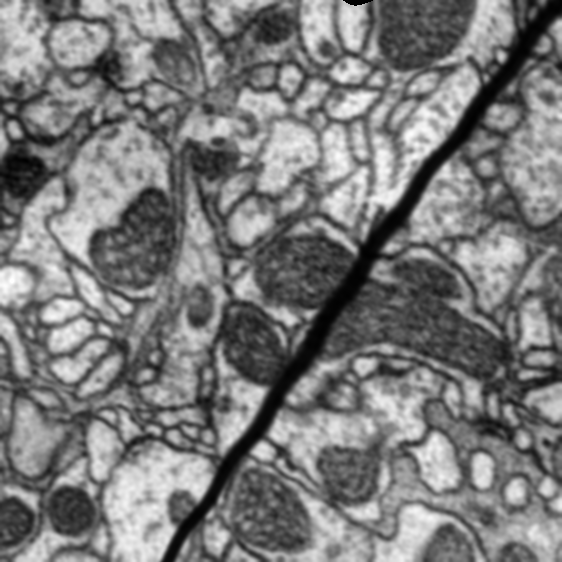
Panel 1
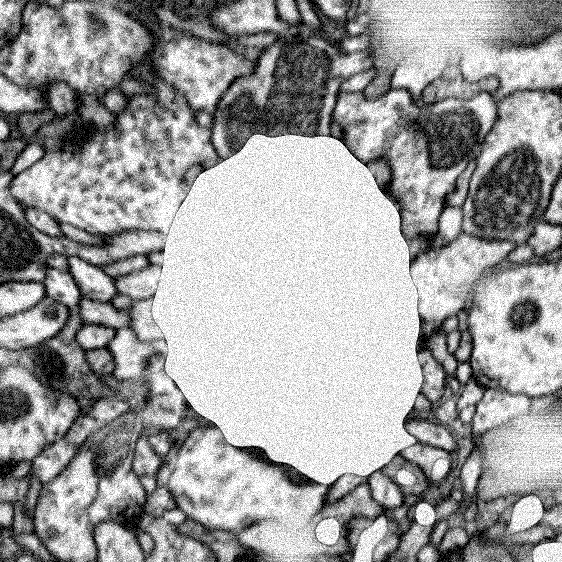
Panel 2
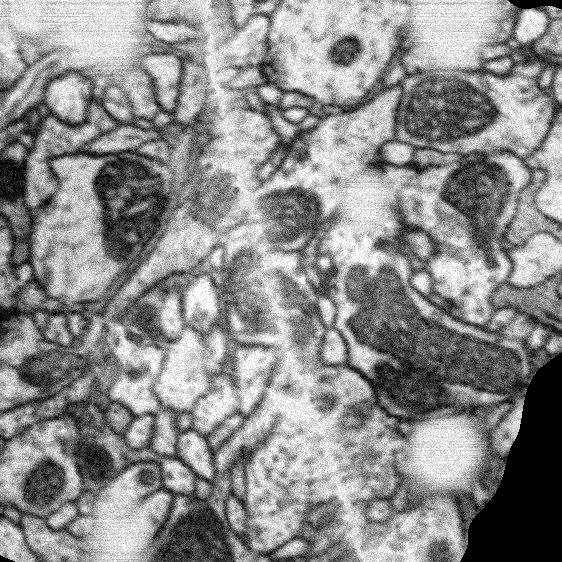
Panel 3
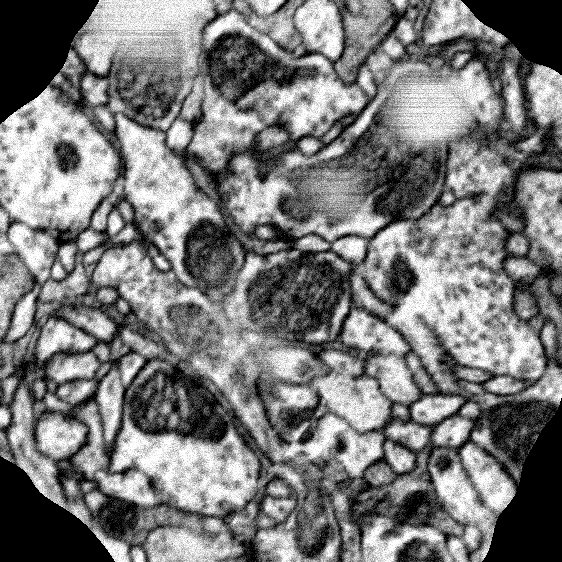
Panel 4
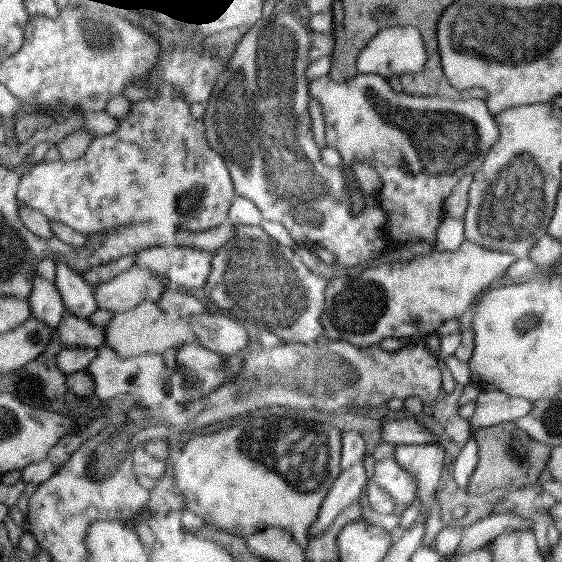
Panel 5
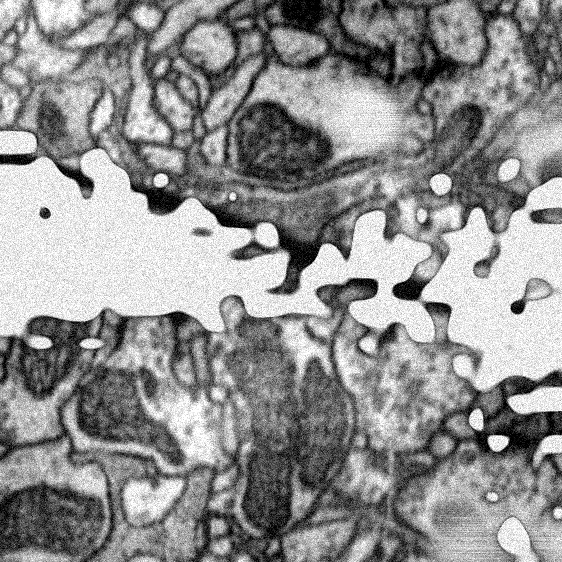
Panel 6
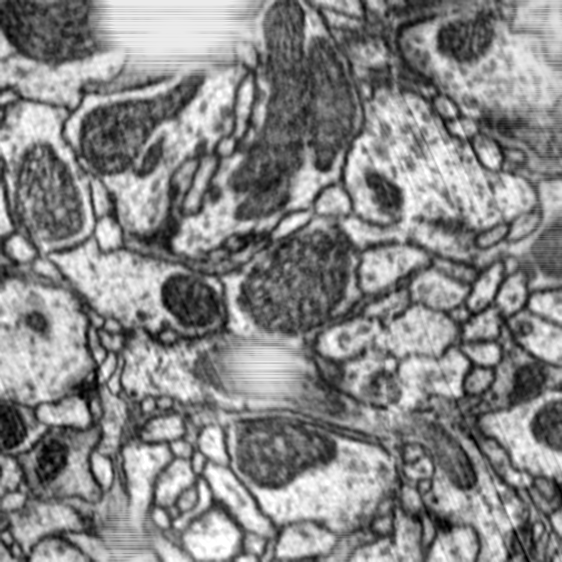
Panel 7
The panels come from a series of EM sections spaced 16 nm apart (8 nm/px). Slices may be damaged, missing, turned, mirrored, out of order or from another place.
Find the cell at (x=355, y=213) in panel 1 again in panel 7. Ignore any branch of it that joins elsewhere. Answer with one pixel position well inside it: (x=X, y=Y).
(x=379, y=268)

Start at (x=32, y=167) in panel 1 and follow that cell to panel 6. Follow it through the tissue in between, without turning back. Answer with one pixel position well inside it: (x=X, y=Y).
(x=322, y=14)

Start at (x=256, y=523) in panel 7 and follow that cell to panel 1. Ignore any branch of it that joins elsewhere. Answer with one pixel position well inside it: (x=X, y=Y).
(x=92, y=295)

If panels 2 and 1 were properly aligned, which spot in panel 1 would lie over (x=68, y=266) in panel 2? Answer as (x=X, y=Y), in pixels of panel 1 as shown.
(x=372, y=87)

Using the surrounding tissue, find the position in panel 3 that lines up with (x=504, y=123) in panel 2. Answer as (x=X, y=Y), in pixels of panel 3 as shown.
(x=507, y=144)

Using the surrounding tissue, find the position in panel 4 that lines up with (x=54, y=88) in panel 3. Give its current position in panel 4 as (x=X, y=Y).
(x=43, y=447)

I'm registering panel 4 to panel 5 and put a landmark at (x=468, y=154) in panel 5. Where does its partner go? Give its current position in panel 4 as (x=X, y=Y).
(x=212, y=62)

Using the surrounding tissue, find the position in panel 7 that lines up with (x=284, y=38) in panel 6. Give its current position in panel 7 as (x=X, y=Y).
(x=289, y=548)

